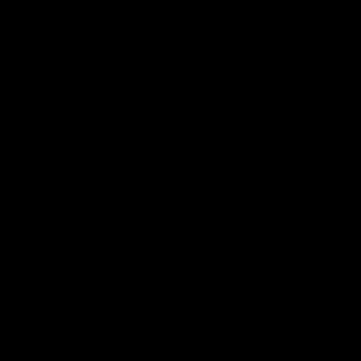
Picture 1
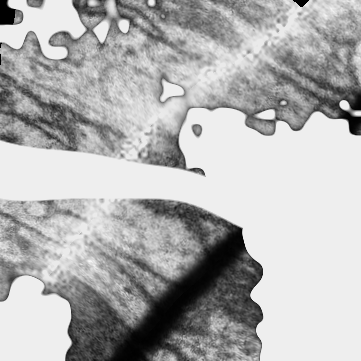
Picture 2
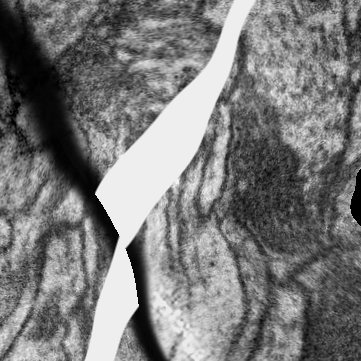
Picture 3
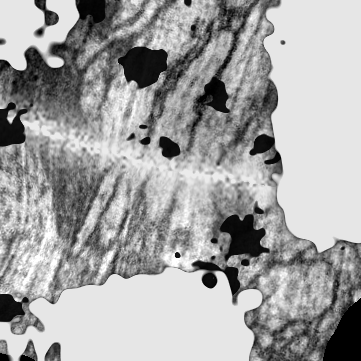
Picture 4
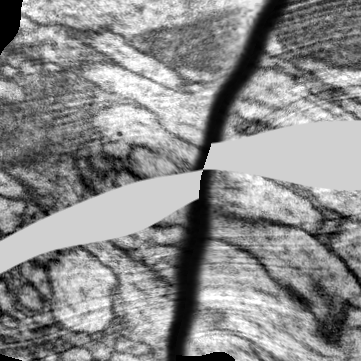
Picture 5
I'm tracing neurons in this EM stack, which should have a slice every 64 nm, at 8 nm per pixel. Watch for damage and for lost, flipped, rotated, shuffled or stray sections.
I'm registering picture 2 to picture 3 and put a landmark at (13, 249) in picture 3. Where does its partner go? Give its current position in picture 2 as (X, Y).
(253, 3)

